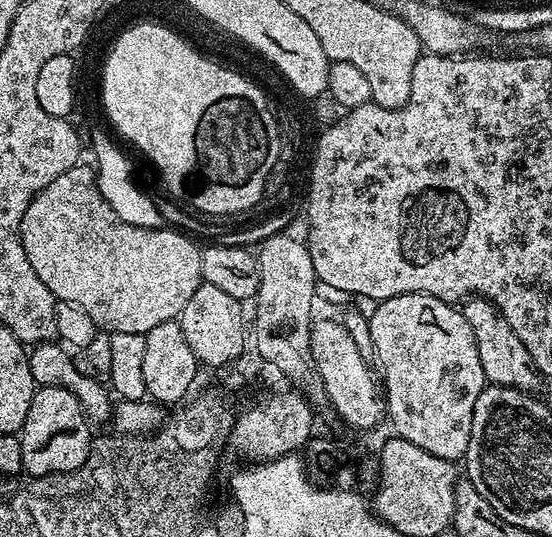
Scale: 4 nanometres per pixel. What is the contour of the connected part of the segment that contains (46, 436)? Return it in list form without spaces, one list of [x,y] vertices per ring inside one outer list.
[[[43,385],[33,390],[31,411],[19,430],[23,447],[23,470],[30,477],[46,477],[52,473],[70,473],[89,458],[91,422],[79,399],[63,387]]]

